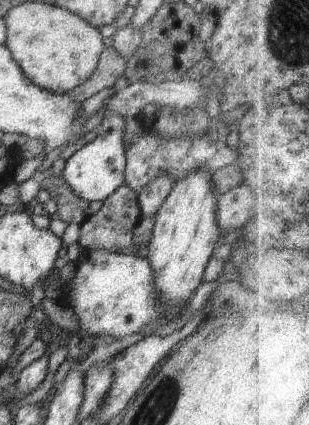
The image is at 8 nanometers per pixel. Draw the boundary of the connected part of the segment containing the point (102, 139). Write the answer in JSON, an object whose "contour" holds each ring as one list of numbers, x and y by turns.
{"contour":[[110,113,103,118,98,128,94,128,97,136,67,159,62,178,70,185,72,191,80,199,91,203,107,200,118,188,124,185,127,159,123,133,125,121,120,114]]}

